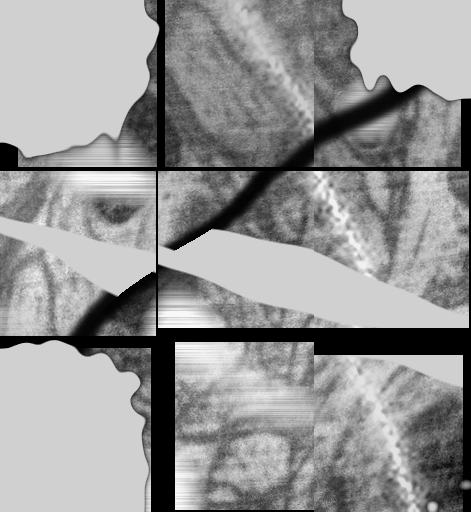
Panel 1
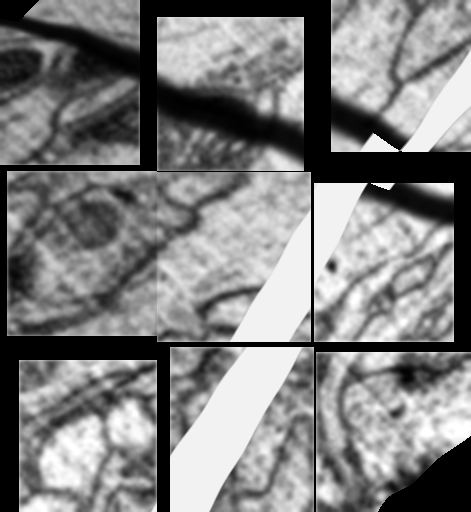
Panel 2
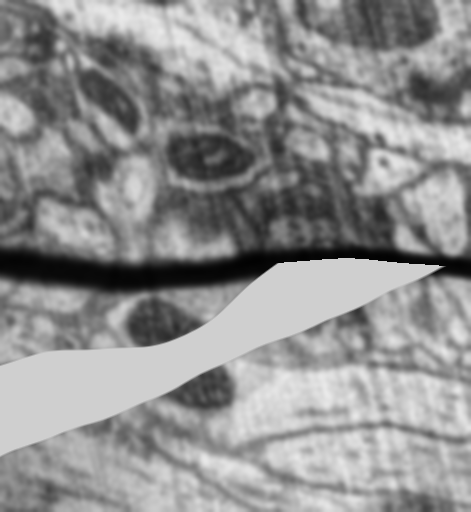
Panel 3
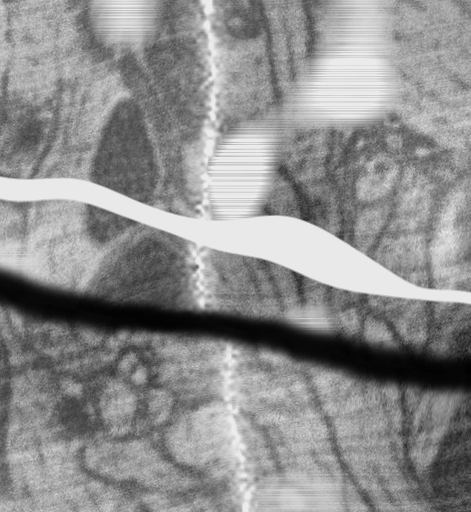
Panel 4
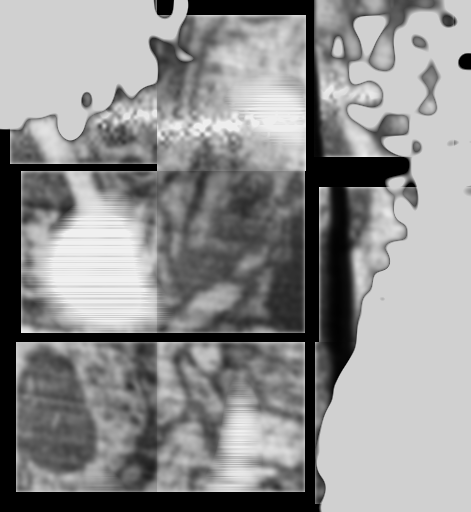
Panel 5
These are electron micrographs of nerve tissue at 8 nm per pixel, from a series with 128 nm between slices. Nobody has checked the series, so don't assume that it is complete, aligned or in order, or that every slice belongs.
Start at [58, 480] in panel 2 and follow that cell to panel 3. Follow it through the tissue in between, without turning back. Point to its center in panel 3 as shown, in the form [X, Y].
[438, 207]

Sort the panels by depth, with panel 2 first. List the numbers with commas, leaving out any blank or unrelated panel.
2, 3, 1, 5, 4

